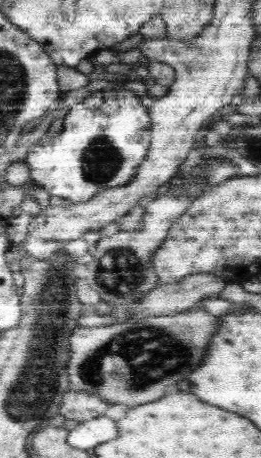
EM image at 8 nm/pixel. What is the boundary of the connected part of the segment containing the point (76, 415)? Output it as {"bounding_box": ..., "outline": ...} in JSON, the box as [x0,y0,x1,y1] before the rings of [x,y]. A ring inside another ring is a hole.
{"bounding_box":[58,390,109,422],"outline":[[[73,390],[63,394],[58,414],[63,415],[69,421],[84,422],[107,413],[109,407],[109,403],[99,396]]]}

